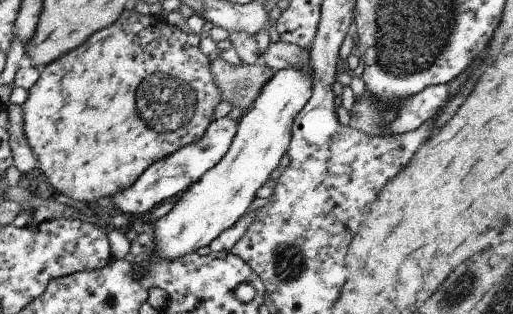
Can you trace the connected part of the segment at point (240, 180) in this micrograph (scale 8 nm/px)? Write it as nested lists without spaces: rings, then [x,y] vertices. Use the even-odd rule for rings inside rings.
[[[286,67],[282,71],[276,71],[258,93],[258,96],[252,101],[248,110],[244,111],[237,120],[236,131],[228,151],[222,155],[222,158],[211,169],[208,169],[196,183],[192,183],[182,196],[174,202],[174,205],[166,213],[154,221],[152,225],[152,241],[154,247],[150,247],[150,257],[146,257],[146,261],[130,261],[132,264],[132,275],[136,281],[142,279],[142,275],[146,273],[146,265],[148,261],[174,261],[190,251],[196,251],[200,247],[208,246],[209,243],[218,237],[224,230],[234,225],[248,209],[250,203],[255,199],[257,189],[263,186],[272,171],[278,167],[278,163],[282,155],[286,153],[289,147],[291,128],[294,117],[302,110],[302,107],[310,100],[312,81],[310,77],[300,71],[297,67]]]

